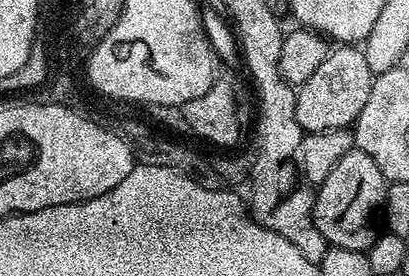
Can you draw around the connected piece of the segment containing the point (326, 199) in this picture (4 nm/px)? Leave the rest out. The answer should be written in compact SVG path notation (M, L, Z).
M354 146L347 154L343 154L343 158L339 158L335 170L331 170L331 174L327 174L325 181L316 189L313 197L313 221L319 234L323 234L325 241L334 248L368 253L369 247L379 235L379 213L385 203L386 187L387 181L379 166L375 166L375 162L367 158L367 154L363 154Z

